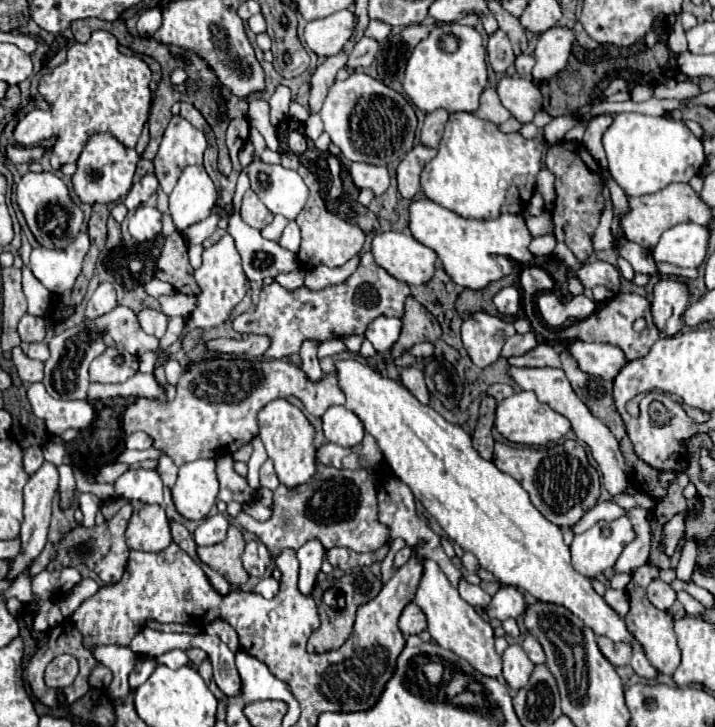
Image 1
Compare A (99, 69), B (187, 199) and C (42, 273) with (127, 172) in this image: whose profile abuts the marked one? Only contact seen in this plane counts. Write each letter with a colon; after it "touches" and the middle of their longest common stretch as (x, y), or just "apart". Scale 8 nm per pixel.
A: touches (104, 131)
B: apart
C: touches (77, 195)

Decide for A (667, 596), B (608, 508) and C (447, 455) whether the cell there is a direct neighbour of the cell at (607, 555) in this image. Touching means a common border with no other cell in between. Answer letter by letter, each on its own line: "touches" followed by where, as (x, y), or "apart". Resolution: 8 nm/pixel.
A: apart
B: touches (600, 521)
C: touches (573, 565)

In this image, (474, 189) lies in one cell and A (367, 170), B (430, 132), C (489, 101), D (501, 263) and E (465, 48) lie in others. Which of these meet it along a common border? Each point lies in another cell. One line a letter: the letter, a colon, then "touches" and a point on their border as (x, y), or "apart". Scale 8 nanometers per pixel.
A: apart
B: touches (443, 131)
C: touches (483, 118)
D: touches (466, 217)
E: touches (461, 111)

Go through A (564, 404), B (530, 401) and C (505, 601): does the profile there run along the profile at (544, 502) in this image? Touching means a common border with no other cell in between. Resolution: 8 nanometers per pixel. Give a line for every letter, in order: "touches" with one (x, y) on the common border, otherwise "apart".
A: touches (578, 440)
B: touches (543, 445)
C: apart

